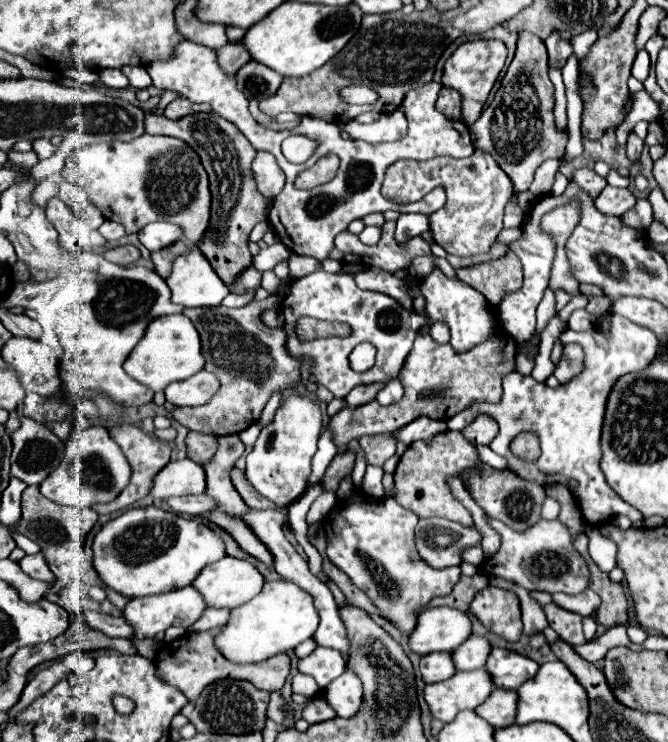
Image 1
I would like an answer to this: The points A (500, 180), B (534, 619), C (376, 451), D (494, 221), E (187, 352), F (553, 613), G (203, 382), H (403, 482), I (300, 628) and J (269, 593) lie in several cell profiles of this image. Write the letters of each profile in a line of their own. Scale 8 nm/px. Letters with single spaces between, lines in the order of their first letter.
A D
B
C
E
F
G
H
I J

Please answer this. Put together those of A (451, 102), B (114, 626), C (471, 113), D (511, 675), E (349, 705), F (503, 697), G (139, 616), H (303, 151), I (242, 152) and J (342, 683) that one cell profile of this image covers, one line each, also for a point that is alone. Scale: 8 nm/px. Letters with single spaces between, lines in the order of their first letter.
A
B
C
D
E J
F
G
H
I

